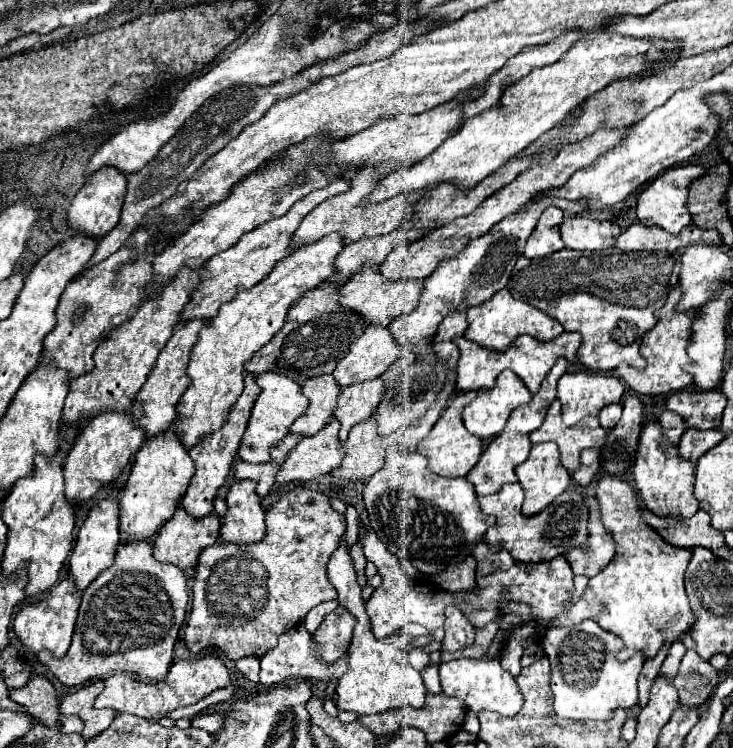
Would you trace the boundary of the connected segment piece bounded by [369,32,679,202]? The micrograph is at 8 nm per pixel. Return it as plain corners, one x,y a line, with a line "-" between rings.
591,32
585,40
579,40
559,62
533,70
527,78
515,82
503,94
503,106
485,110
483,114
469,118
463,128
447,138
435,154
423,158
411,168
401,168
389,174
377,190
371,194
371,202
381,202
393,198
397,194
409,194
415,190
423,190
441,182
455,182
459,188
467,190
489,176
493,170
503,166
509,158
525,150
531,142
535,142
541,134
551,130
555,122
563,120
569,110
573,110
579,102
587,96
595,94
597,90
605,88
617,78
625,78
631,74
641,74
643,70
655,68
657,62
647,62
645,52
649,46
655,44
657,48
671,52
677,50
679,44
671,42
651,42
651,40
637,40
627,38
621,34
611,32

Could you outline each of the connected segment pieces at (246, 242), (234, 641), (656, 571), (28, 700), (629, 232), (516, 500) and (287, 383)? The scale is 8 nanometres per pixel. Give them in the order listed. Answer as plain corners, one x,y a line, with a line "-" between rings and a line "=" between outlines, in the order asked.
337,178
335,182
331,182
329,186
321,188
321,190
313,190
311,194
307,194
305,198
301,198
297,204
293,204
289,208
287,214
269,220
261,226
257,226
255,230
243,234
243,238
231,246
225,252
219,252
217,256
213,256
207,262
207,268
203,270
203,280
199,284
199,288
195,290
195,294
191,296
191,302
185,306
183,310
183,320
191,320
191,318
213,318
219,310
221,304
229,302
231,298
235,298
235,294
239,292
239,288
251,288
255,284
259,284
261,280
265,280
269,276
269,272
273,270
275,262
287,258
289,254
295,252
293,248
293,234
295,234
295,226
299,226
299,222
315,208
319,206
323,200
335,196
335,194
343,194
349,190
351,180
347,178
347,182
343,182
343,178
=
295,486
293,490
281,494
279,500
267,508
265,524
267,534
263,542
219,542
199,554
197,576
193,582
193,608
185,628
185,642
191,652
197,654
215,648
223,650
231,660
239,660
243,656
261,658
267,650
275,646
277,638
285,630
299,626
299,622
307,616
311,608
337,598
337,590
327,580
325,566
339,546
341,534
345,532
345,518
329,506
329,498
317,490
=
601,478
595,486
595,498
599,502
601,522
615,542
615,556
607,568
589,578
585,592
577,602
577,612
573,612
573,624
579,624
585,618
593,618
601,628
617,634
625,642
625,650
619,654
619,660
631,658
637,650
643,650
647,658
653,658
663,642
679,640
679,636
691,628
691,622
695,622
683,588
683,574
689,564
691,550
671,546
643,522
639,516
639,498
631,484
619,478
=
33,676
23,688
9,690
9,696
13,702
21,704
25,712
39,718
49,728
55,728
59,732
81,732
83,720
75,716
63,716
59,714
59,698
55,686
49,682
47,676
=
635,222
627,226
619,238
615,240
615,246
619,250
679,250
689,244
695,244
695,228
693,224
687,228
687,238
679,238
673,234
667,234
661,226
643,226
641,222
=
507,484
491,496
477,496
483,512
495,516
495,524
487,530
485,540
491,548
507,550
519,562
545,562
551,560
571,546
579,546
587,538
587,516
589,510
583,504
583,496
575,490
567,490
555,498
555,502
535,516
523,516
521,512
524,491
520,484
=
263,372
257,376
257,384
261,386
261,394
255,400
247,430
243,434
243,440
237,452
239,458
245,462
267,462
269,450
277,446
289,434
291,424
299,416
303,416
307,410
307,398
303,398
301,386
293,382
291,378
277,374
277,372

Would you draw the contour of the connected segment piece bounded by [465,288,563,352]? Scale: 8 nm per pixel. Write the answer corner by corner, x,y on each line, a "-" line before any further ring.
507,288
499,290
491,300
483,302
481,306
475,306
467,312
469,318
469,328
465,332
465,338
477,342
483,348
491,348
491,350
507,350
507,346
513,342
515,336
521,334
531,334
537,340
553,340
555,336
559,336
563,332
563,326
559,322
555,322
555,318
549,318
547,314
543,314
541,310
535,310
533,306
529,306
527,302
515,300

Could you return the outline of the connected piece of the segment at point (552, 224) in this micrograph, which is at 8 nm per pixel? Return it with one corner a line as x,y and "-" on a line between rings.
549,206
541,214
533,234
529,236
523,254
527,258
543,258
543,256
549,256
557,250
563,250
565,246
563,246
563,240
559,236
561,220
563,220
563,210
559,210
555,206

